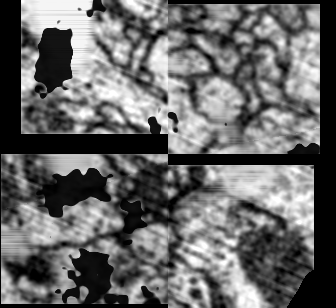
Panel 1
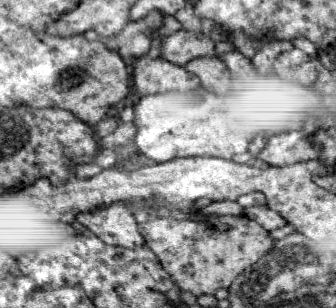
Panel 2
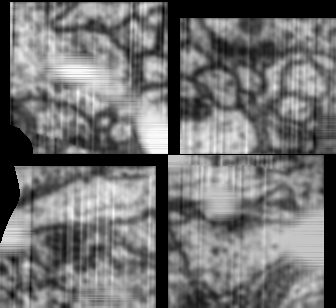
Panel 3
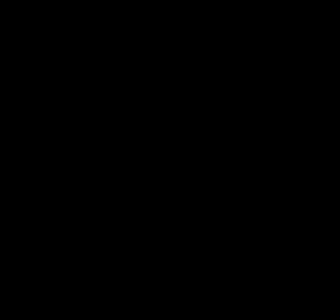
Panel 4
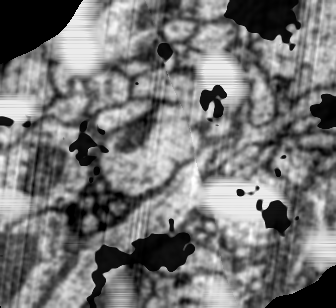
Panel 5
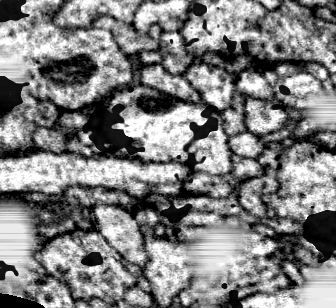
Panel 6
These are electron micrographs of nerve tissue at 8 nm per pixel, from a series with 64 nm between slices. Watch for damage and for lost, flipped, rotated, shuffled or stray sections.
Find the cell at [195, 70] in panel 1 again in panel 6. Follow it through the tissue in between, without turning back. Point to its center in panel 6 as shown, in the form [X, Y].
[216, 86]

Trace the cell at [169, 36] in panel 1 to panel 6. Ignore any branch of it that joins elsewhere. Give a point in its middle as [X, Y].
[251, 83]

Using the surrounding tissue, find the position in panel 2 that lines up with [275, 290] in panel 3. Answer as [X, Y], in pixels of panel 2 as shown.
[250, 290]

